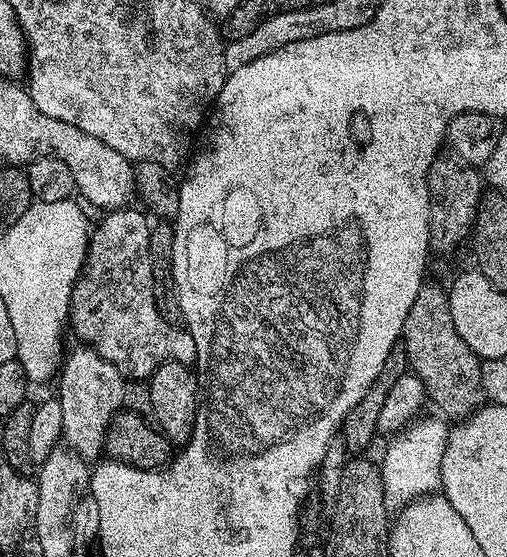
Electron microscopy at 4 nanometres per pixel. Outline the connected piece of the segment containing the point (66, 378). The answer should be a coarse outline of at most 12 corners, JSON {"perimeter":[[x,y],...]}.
{"perimeter":[[76,346],[58,373],[63,443],[104,452],[126,378]]}

